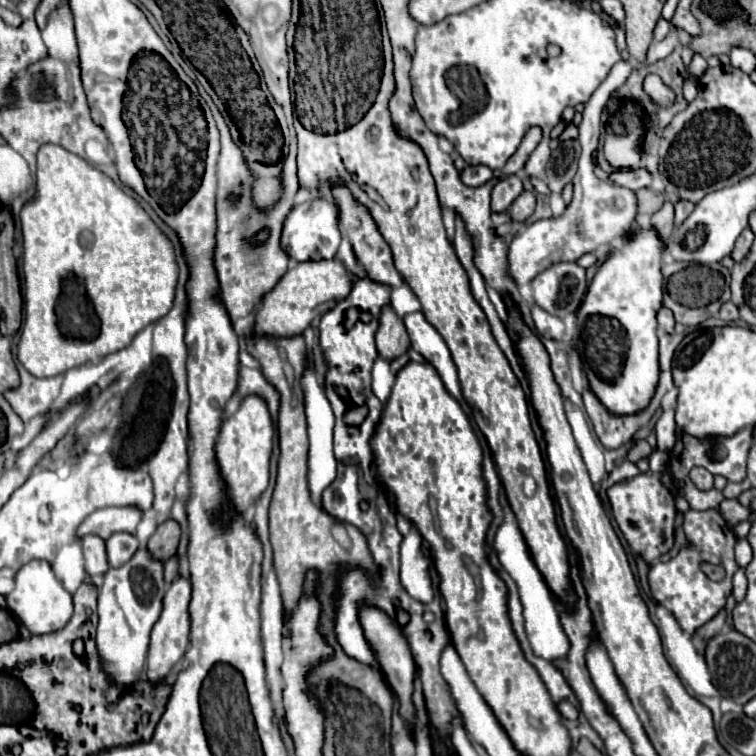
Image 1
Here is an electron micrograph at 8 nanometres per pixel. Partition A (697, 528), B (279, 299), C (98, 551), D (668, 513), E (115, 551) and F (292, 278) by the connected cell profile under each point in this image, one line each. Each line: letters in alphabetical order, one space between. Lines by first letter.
A
B F
C
D
E

